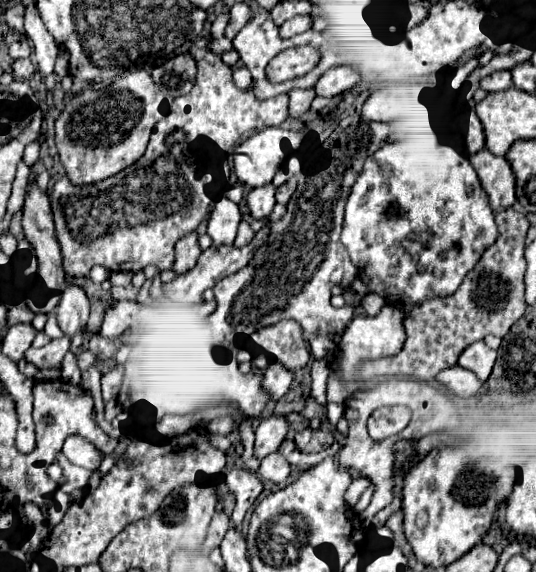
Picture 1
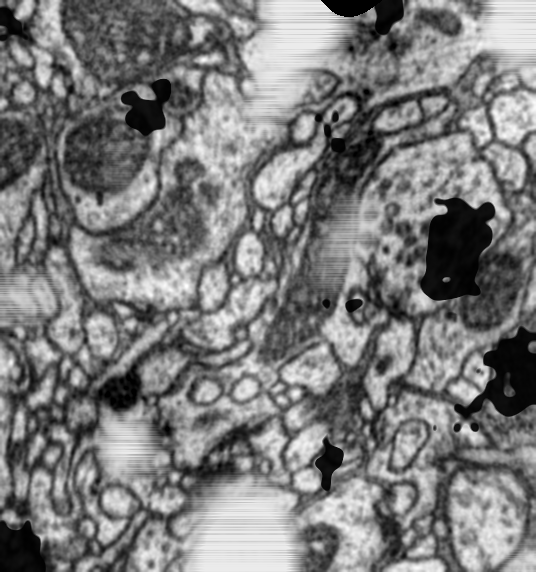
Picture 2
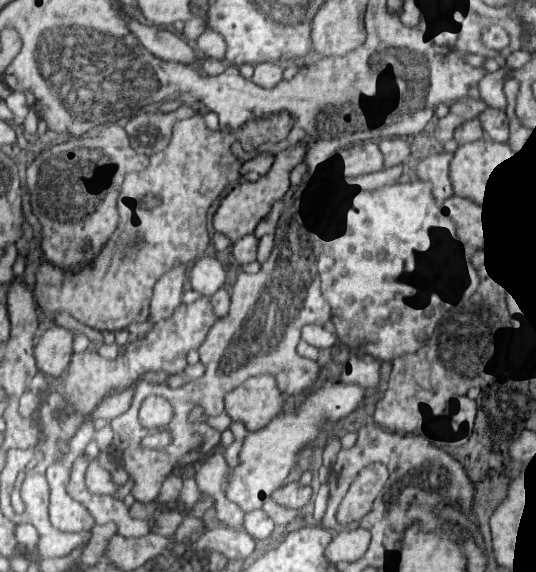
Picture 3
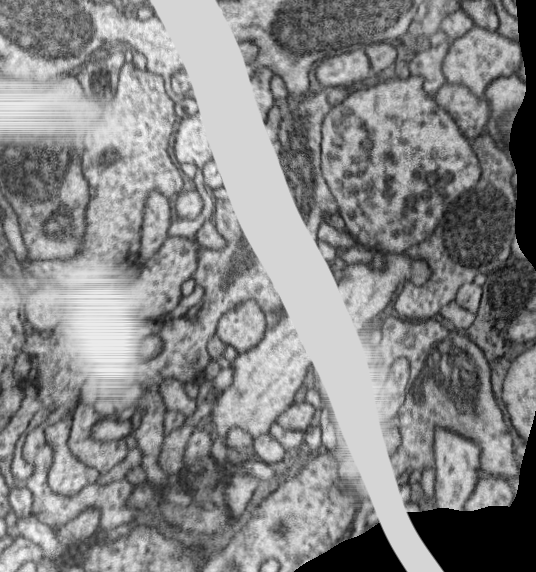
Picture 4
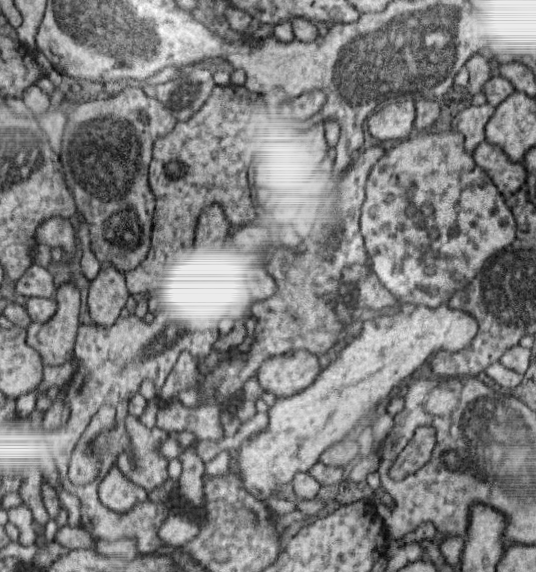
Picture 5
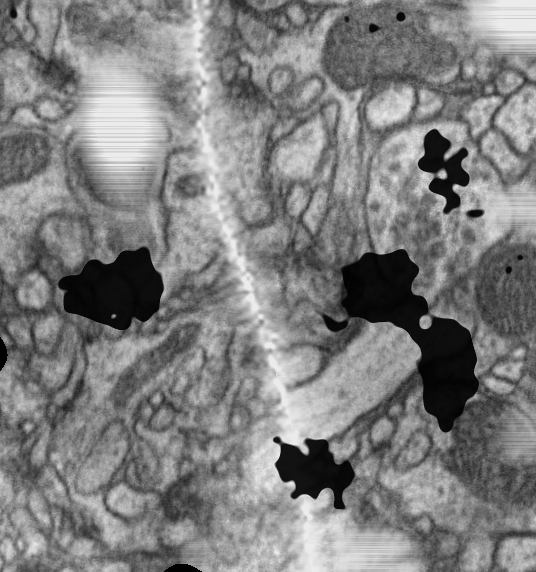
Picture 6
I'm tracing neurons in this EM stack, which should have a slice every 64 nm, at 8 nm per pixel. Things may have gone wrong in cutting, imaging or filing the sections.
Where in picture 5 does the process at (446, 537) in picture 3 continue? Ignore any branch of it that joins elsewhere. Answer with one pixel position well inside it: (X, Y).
(484, 551)

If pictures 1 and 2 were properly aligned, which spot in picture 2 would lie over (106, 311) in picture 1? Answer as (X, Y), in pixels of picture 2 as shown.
(134, 349)

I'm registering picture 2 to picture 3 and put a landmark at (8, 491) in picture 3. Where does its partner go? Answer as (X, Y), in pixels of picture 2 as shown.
(62, 483)

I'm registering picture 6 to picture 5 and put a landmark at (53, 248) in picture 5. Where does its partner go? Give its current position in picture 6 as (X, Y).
(51, 251)

